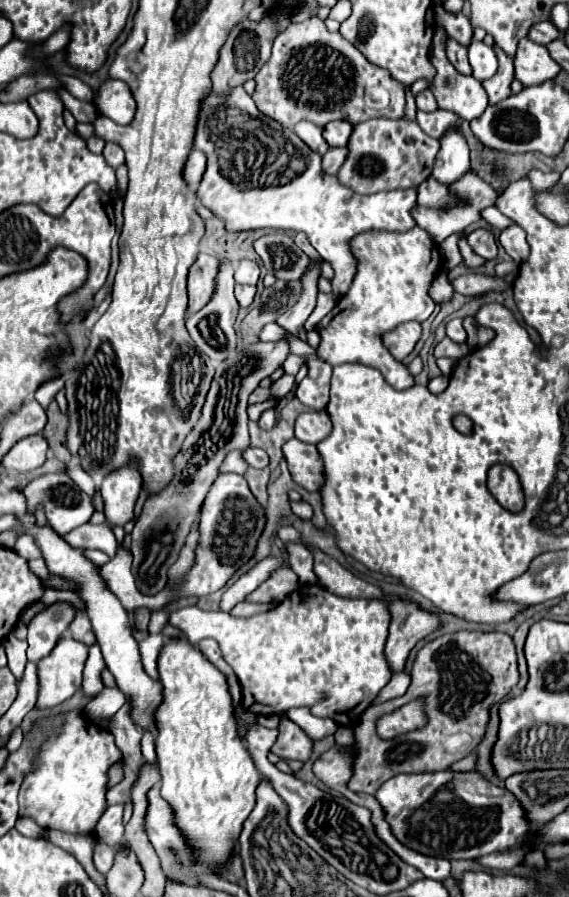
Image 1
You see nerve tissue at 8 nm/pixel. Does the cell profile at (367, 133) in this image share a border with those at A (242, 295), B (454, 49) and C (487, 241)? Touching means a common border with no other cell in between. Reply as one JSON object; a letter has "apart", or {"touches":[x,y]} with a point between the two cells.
{"A":"apart","B":"apart","C":"apart"}

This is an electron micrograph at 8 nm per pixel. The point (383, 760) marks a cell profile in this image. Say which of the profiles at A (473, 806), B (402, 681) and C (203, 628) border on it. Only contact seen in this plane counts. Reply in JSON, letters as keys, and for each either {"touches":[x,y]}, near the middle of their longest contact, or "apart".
{"A":{"touches":[408,773]},"B":{"touches":[397,696]},"C":{"touches":[360,715]}}

